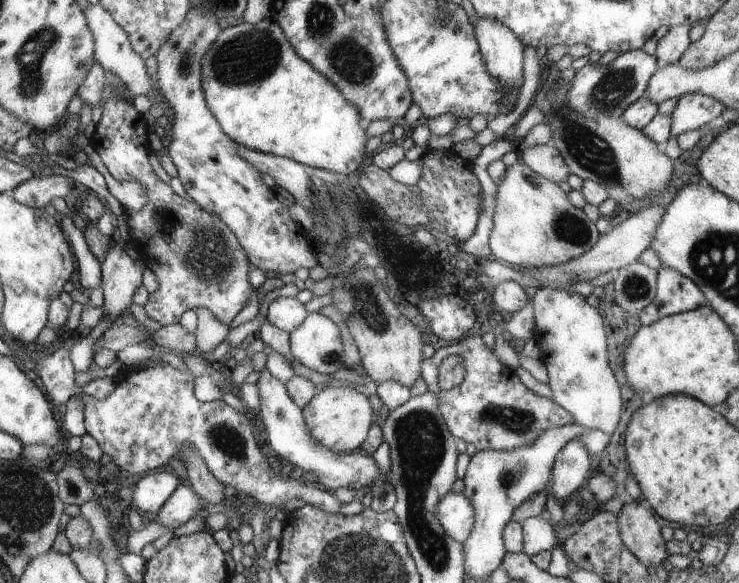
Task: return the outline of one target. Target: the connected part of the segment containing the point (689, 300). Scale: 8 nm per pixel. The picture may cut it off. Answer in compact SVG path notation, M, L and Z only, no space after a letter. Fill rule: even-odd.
M658 269L658 290L652 302L662 317L688 312L707 304L703 290L676 270Z

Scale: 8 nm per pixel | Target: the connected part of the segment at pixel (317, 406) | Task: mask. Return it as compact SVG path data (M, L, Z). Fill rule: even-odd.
M323 388L315 394L308 406L302 408L302 414L310 436L314 436L320 446L337 453L358 451L374 422L374 408L370 404L370 398L358 393L354 388Z

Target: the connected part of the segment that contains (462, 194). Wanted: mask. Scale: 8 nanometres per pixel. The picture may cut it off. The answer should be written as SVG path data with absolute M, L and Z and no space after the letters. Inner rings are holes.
M429 148L419 161L420 166L422 166L422 176L416 184L404 185L396 182L396 179L392 178L392 175L388 174L386 170L382 170L382 168L378 168L378 166L369 162L364 170L360 171L360 186L374 202L378 202L382 206L386 216L390 216L390 220L410 227L428 226L428 228L437 228L456 240L467 241L476 230L478 204L481 204L480 200L482 198L482 186L476 172L472 172L470 162L466 162L458 154L454 154L452 148L443 151Z

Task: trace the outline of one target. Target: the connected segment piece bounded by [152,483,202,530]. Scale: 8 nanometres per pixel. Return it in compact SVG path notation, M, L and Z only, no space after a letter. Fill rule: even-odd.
M182 484L152 520L168 530L174 530L186 524L198 510L202 510L200 498L191 486Z

